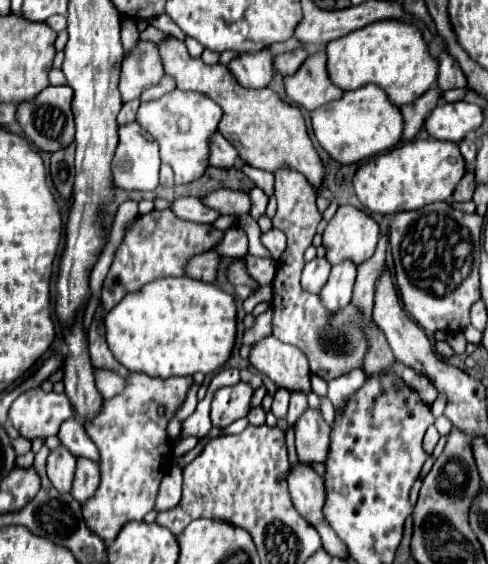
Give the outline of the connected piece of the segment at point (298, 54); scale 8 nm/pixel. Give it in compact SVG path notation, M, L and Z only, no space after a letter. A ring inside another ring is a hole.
M296 48L292 52L284 52L284 54L278 54L274 58L274 68L282 74L282 76L288 76L288 74L294 74L298 70L298 66L304 62L304 58L308 58L308 50L306 48Z

